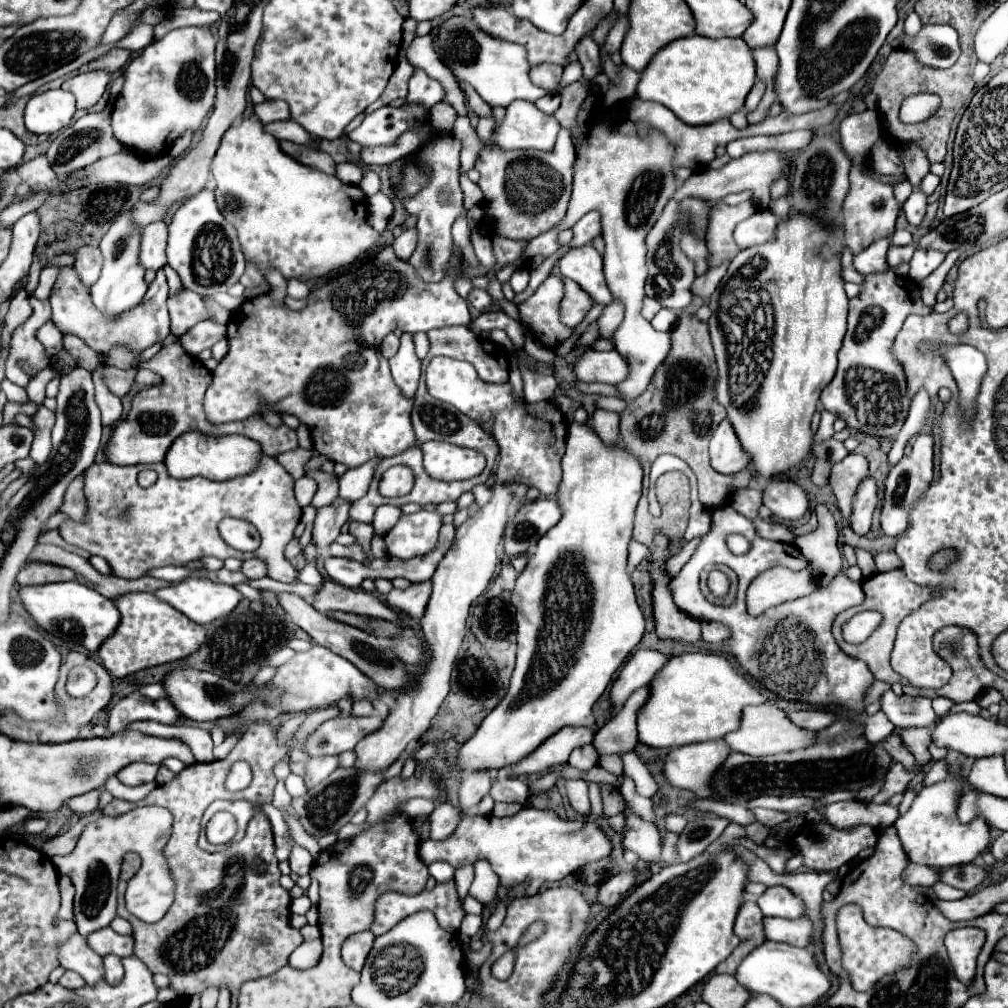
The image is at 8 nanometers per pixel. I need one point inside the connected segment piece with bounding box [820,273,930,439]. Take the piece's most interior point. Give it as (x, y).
(876, 404)

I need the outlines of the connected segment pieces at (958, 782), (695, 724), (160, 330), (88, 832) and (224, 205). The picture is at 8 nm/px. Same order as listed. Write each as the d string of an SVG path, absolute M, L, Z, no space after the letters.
M950 775L940 783L922 787L912 807L896 819L894 827L912 863L944 869L944 867L972 863L984 849L988 849L990 833L986 821L974 819L972 823L962 825L956 817L956 799L962 793L962 789L964 791L972 789L972 785L964 777L954 777L954 775Z
M684 653L668 659L668 663L658 671L650 681L650 695L642 709L638 711L638 741L648 747L666 747L674 749L688 743L722 739L726 733L738 729L738 717L746 705L766 703L766 695L758 693L752 679L742 671L734 669L732 663L722 655L704 655L704 653Z
M62 267L50 295L50 303L54 311L52 323L62 333L72 333L80 337L90 349L98 353L106 353L116 343L126 343L132 351L144 351L152 343L166 339L166 335L170 333L170 317L166 309L166 299L168 299L166 277L164 277L164 271L158 269L156 279L150 283L144 301L138 307L134 307L130 313L124 313L122 317L116 317L116 319L108 319L102 313L98 313L98 309L94 309L94 303L90 301L90 293L80 283L74 267Z
M136 807L118 817L100 815L84 827L78 845L70 855L52 857L58 873L66 873L76 887L74 921L82 937L88 937L90 933L108 927L110 921L116 917L116 887L122 857L126 853L134 851L142 855L142 865L156 865L156 875L170 877L170 871L166 869L166 861L162 857L162 849L170 837L170 825L170 811L162 807Z
M250 117L250 119L242 119L238 125L230 127L226 131L226 135L222 137L222 143L216 151L216 157L212 161L212 175L216 179L216 203L218 203L218 209L222 211L224 219L236 229L238 233L238 241L240 241L240 247L242 247L242 253L246 257L246 261L254 263L264 275L270 271L270 269L278 269L286 281L290 279L300 279L300 281L312 281L312 279L320 279L324 275L328 275L330 271L334 269L340 269L340 267L346 267L350 263L354 263L358 257L362 257L364 253L368 253L372 249L372 245L376 245L380 233L368 223L368 207L366 207L366 195L362 193L360 187L356 185L348 185L348 183L342 183L336 175L326 175L314 167L306 167L298 161L294 161L290 155L286 155L280 145L278 145L278 139L270 137L268 133L264 133L262 129L262 123L256 119L256 117Z

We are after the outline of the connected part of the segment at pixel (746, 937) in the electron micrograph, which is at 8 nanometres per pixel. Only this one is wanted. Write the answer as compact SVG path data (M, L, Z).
M746 901L740 907L740 913L738 913L736 925L734 925L734 933L740 937L742 943L732 951L732 955L728 959L724 959L716 967L716 973L734 975L734 969L738 967L738 961L742 961L742 957L746 957L746 953L750 953L750 949L762 945L762 941L766 939L764 933L762 933L762 911L758 909L756 903Z

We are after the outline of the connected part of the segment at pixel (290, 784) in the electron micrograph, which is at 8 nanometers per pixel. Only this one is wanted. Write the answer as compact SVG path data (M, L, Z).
M290 775L288 779L286 779L286 789L288 789L288 793L292 795L292 797L304 797L306 795L306 785L304 785L304 781L298 777L298 775Z

